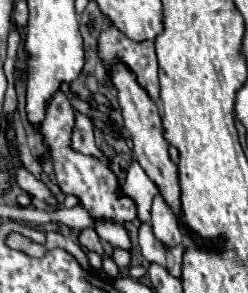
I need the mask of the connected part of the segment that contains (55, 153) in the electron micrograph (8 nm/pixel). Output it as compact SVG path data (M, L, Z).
M55 92L45 108L45 118L37 126L39 134L43 136L43 144L49 150L57 186L63 194L73 194L79 198L79 204L95 218L95 220L113 220L119 224L131 222L137 216L137 206L129 196L121 196L121 182L119 178L103 166L97 158L85 156L71 148L71 134L73 134L75 118L73 118L73 106L69 104L67 96L63 92Z

